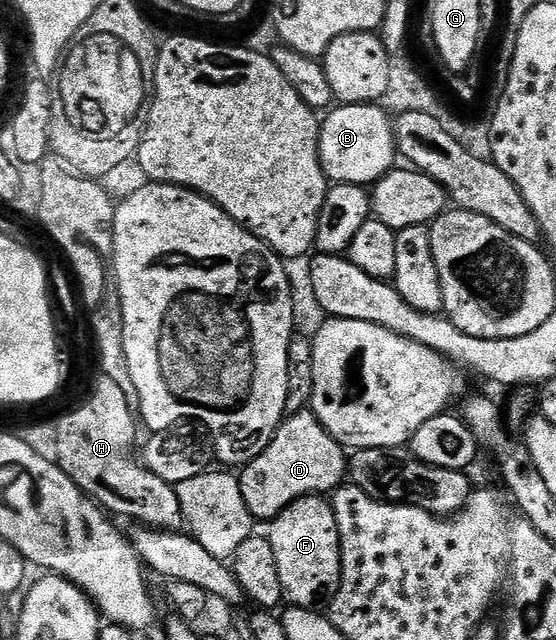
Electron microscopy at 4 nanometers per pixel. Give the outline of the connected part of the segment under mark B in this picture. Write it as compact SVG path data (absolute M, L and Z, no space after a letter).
M378 102L335 105L322 116L319 160L332 184L348 183L362 188L374 185L396 166L395 157L395 124L388 109Z

